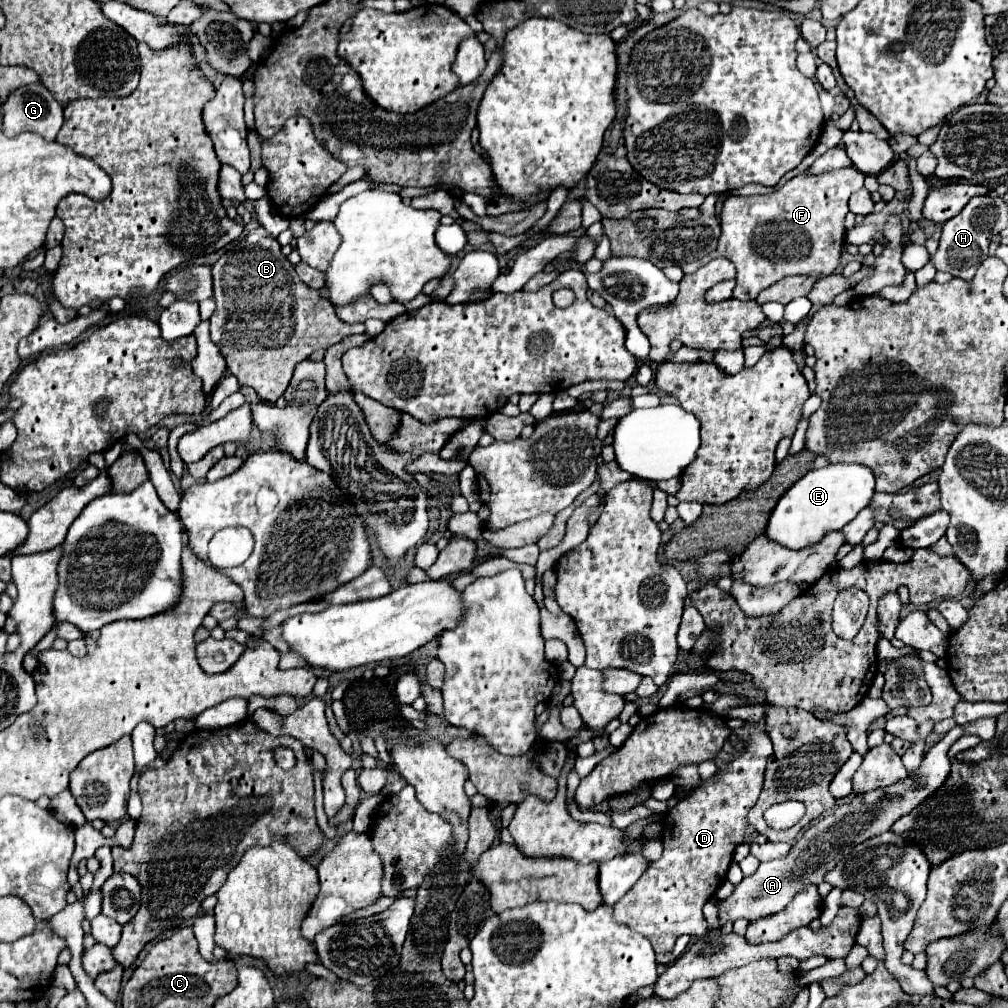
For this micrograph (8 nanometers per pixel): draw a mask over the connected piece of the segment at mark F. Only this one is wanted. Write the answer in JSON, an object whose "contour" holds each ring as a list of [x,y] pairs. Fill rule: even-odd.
{"contour":[[[855,167],[833,169],[821,175],[801,173],[765,195],[727,197],[721,209],[721,239],[715,253],[701,261],[687,263],[685,275],[691,275],[715,257],[725,257],[737,267],[737,285],[733,299],[749,301],[759,291],[787,275],[823,279],[839,267],[845,245],[847,201],[855,189],[863,187],[865,175]]]}

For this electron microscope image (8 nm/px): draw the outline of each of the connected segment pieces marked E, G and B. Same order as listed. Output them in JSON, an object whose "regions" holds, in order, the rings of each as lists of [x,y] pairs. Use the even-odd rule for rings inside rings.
{"regions":[[[[831,463],[821,469],[811,469],[805,477],[801,477],[777,503],[777,507],[771,513],[767,535],[773,541],[779,541],[781,545],[787,545],[789,549],[801,549],[813,541],[819,541],[827,531],[839,531],[847,521],[851,521],[859,511],[863,511],[871,497],[875,495],[875,473],[861,463]]],[[[31,83],[31,85],[23,85],[15,91],[11,91],[5,99],[5,103],[1,103],[3,109],[3,133],[7,137],[15,137],[19,133],[37,133],[41,135],[45,141],[55,141],[61,125],[63,125],[63,105],[59,101],[53,99],[53,95],[41,85],[41,83]]],[[[263,227],[249,231],[245,239],[237,241],[217,259],[213,265],[213,299],[217,301],[217,309],[209,319],[211,339],[225,357],[227,371],[239,379],[239,385],[253,387],[257,395],[267,403],[273,403],[283,395],[299,361],[307,359],[317,349],[327,349],[339,343],[347,335],[365,333],[363,323],[343,323],[335,315],[335,307],[325,297],[321,297],[317,289],[311,289],[297,277],[293,265],[281,253],[279,241],[271,237]]]]}

